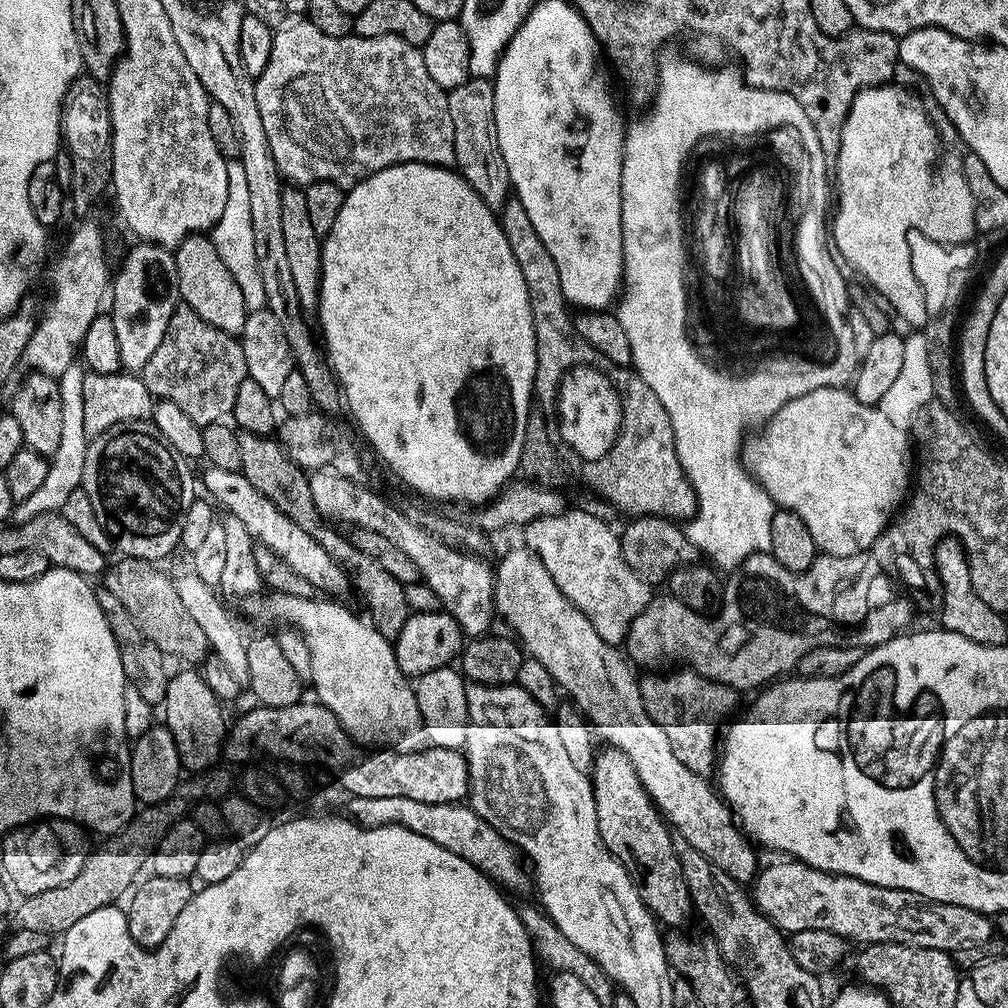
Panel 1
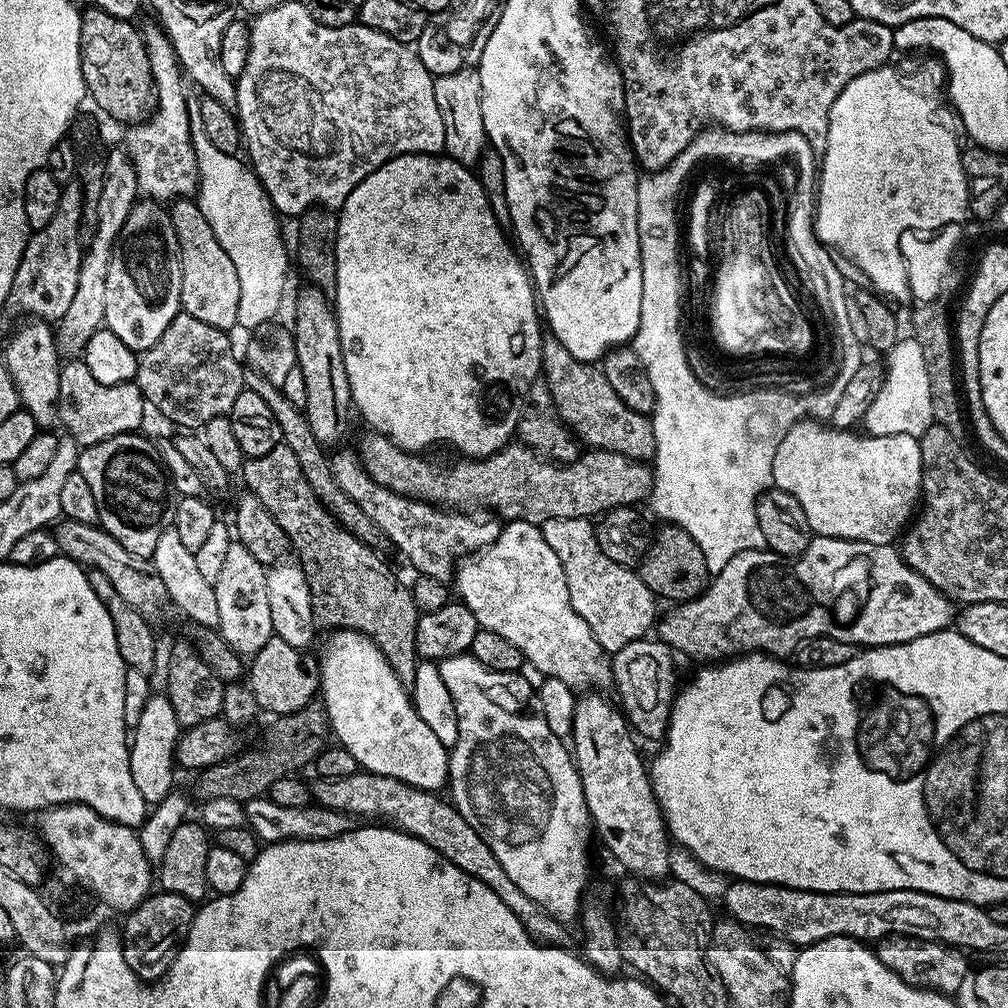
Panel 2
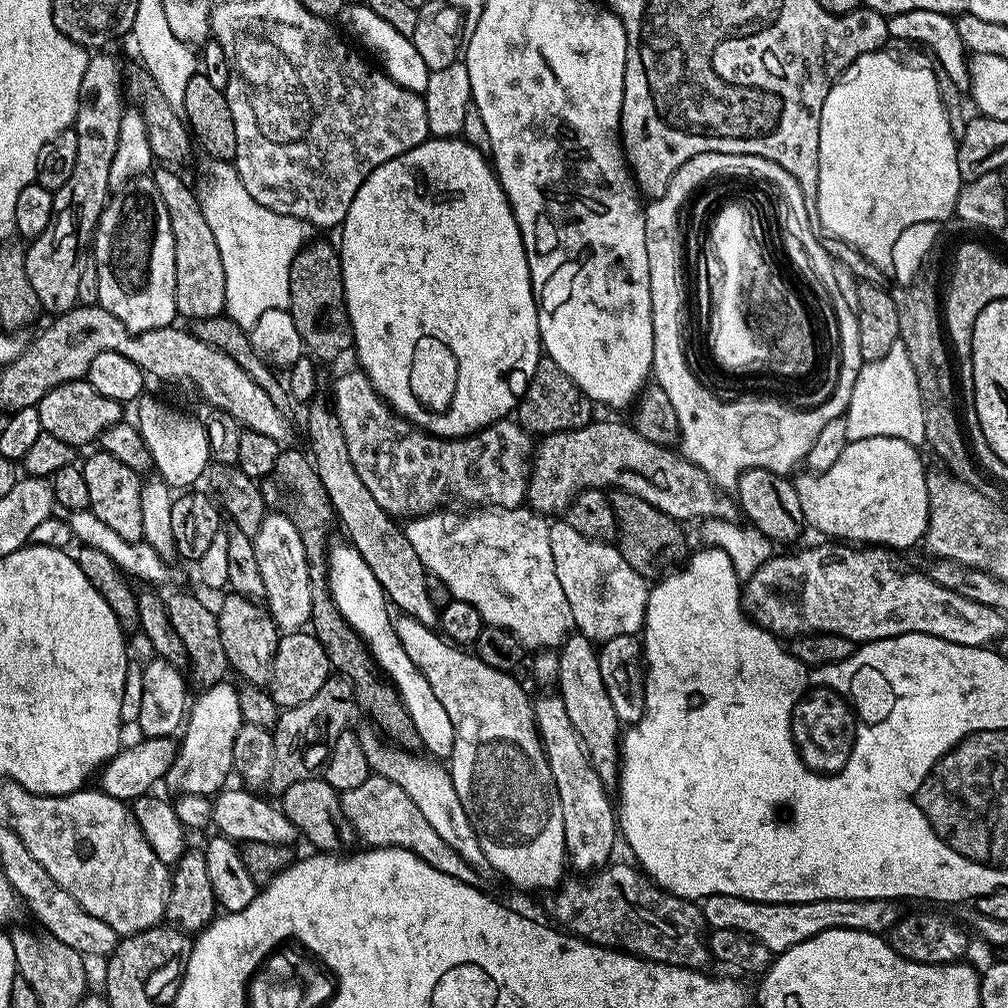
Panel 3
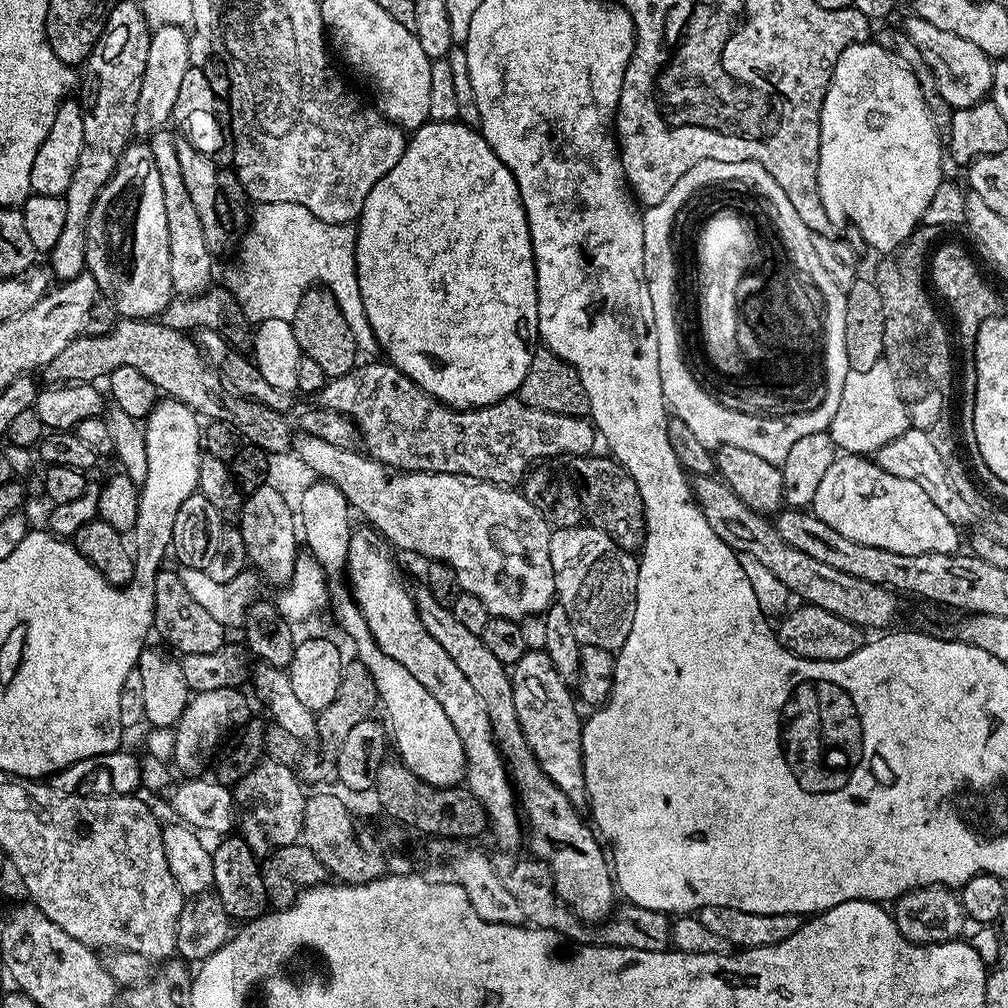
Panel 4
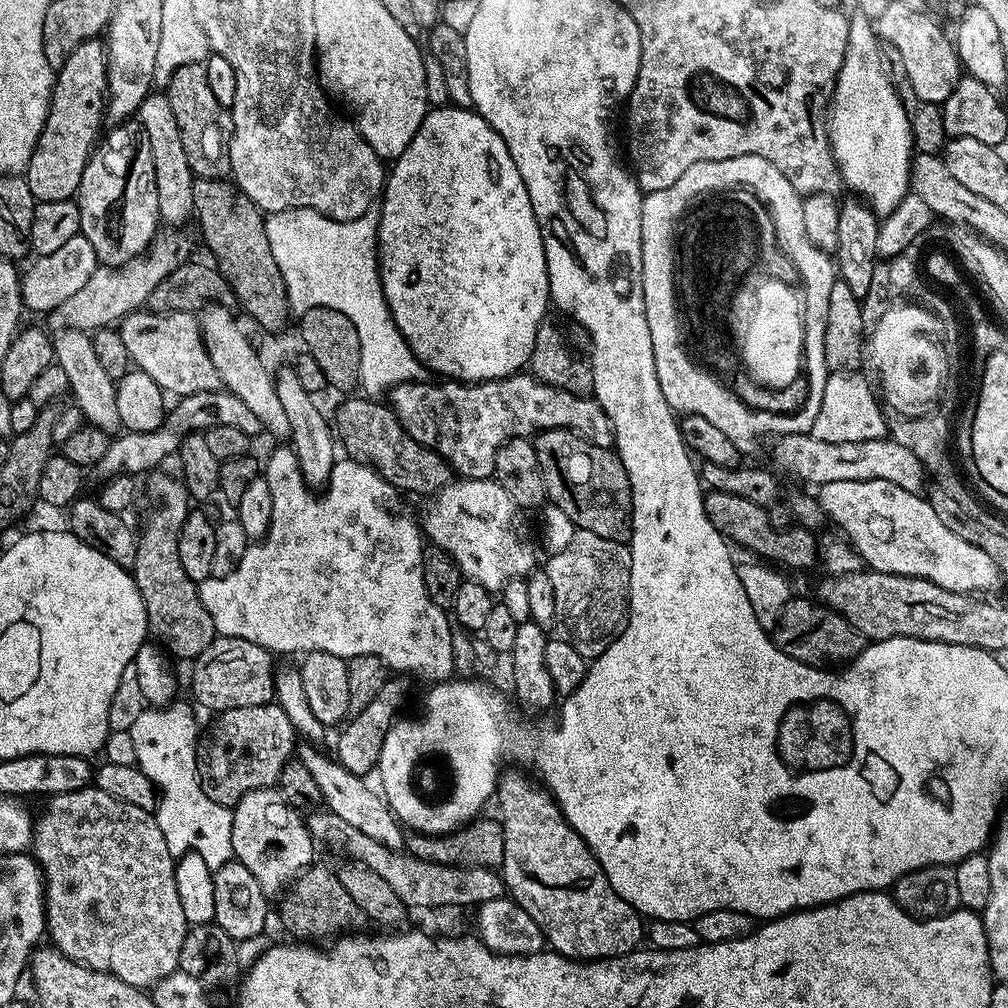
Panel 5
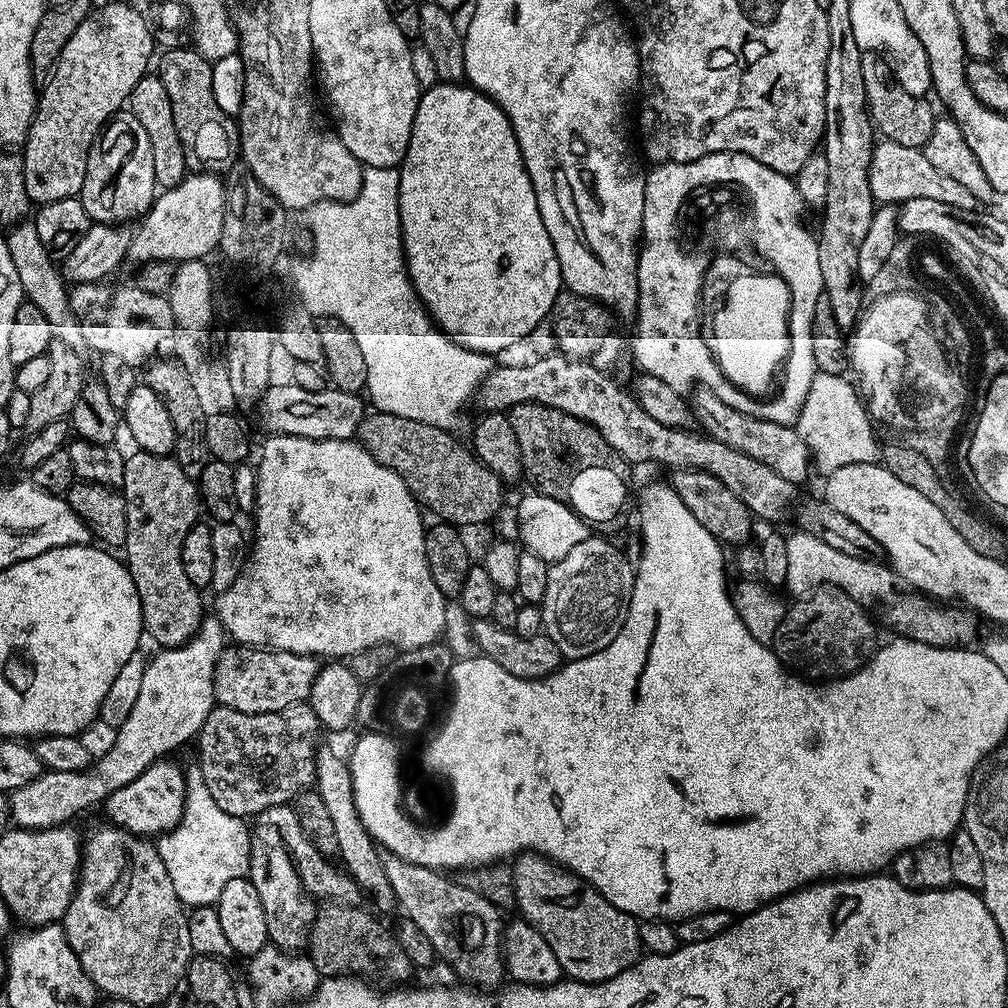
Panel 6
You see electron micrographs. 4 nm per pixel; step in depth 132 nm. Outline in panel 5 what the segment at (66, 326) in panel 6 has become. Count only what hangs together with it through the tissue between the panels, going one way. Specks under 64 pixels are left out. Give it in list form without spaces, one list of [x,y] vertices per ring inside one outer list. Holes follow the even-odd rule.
[[[66,328],[55,333],[52,349],[56,352],[55,364],[66,370],[68,391],[75,407],[82,410],[85,421],[91,427],[109,434],[121,431],[118,418],[118,398],[116,397],[116,381],[106,374],[105,368],[98,362],[94,354],[91,335],[79,332],[77,328]]]

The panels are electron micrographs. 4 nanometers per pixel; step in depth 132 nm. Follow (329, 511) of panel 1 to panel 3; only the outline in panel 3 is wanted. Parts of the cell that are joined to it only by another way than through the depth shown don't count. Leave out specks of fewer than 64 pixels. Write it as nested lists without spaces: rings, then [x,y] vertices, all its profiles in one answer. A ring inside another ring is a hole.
[[[359,370],[337,378],[330,404],[342,426],[342,438],[346,440],[350,462],[354,462],[354,470],[358,470],[358,478],[362,478],[374,502],[378,502],[378,506],[382,506],[382,510],[386,510],[389,516],[424,516],[427,512],[443,509],[447,505],[444,503],[452,499],[473,500],[476,503],[473,505],[492,508],[519,508],[525,503],[534,440],[515,419],[499,420],[470,436],[434,436],[397,414],[376,393],[368,375]]]

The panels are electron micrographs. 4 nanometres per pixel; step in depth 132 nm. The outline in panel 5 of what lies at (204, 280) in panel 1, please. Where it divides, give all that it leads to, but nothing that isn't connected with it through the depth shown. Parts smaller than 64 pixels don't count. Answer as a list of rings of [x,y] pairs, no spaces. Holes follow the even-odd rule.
[[[153,91],[142,102],[135,119],[146,130],[146,138],[150,141],[150,158],[154,158],[154,186],[158,190],[158,214],[161,221],[168,226],[184,226],[194,216],[194,182],[197,177],[192,175],[192,167],[186,158],[186,146],[182,146],[182,130],[178,130],[178,121],[174,118],[174,110],[170,110],[170,102],[163,91]]]

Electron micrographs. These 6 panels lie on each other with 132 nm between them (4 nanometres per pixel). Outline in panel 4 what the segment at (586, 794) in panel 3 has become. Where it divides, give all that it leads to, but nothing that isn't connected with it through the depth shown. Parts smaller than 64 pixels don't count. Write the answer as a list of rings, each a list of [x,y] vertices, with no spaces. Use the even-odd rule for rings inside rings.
[[[524,652],[522,658],[518,658],[516,664],[511,665],[510,675],[512,677],[512,689],[514,690],[514,710],[518,710],[518,722],[522,726],[522,734],[546,778],[566,794],[566,798],[572,800],[573,804],[580,806],[585,803],[584,794],[584,766],[580,763],[580,730],[582,727],[582,715],[576,709],[577,697],[569,685],[554,670],[554,662],[550,662],[548,653]]]

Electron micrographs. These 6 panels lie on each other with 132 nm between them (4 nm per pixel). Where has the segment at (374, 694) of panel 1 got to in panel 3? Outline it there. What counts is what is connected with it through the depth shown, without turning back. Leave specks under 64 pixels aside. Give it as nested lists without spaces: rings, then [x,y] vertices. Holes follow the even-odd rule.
[[[376,740],[363,741],[365,754],[368,756],[371,771],[378,776],[390,778],[390,782],[398,782],[406,794],[410,794],[414,806],[422,810],[426,822],[438,830],[438,838],[450,846],[463,858],[471,868],[484,870],[488,868],[486,854],[482,854],[482,846],[478,842],[478,834],[474,834],[474,826],[470,826],[470,818],[466,818],[466,810],[462,810],[462,802],[458,802],[458,794],[454,790],[451,771],[444,768],[439,759],[429,758],[427,755],[415,756],[412,750],[403,747],[389,746],[387,743],[379,744]],[[385,744],[385,745],[384,745]],[[392,747],[392,748],[387,748]]]

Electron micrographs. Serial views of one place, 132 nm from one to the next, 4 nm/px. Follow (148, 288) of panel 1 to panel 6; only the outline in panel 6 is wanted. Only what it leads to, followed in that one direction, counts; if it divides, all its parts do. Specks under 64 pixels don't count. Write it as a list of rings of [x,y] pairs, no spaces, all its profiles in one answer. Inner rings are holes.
[[[117,114],[105,124],[92,143],[86,162],[86,182],[82,182],[79,199],[89,221],[97,224],[119,224],[143,217],[158,195],[154,174],[154,158],[150,155],[150,141],[138,118]]]

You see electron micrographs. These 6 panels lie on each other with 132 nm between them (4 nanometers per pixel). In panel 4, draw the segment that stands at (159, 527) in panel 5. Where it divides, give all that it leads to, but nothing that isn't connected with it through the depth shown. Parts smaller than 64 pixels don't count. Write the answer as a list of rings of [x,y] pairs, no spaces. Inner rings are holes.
[[[161,570],[157,575],[155,591],[150,595],[150,624],[156,632],[165,640],[163,643],[169,649],[177,648],[180,654],[210,654],[218,650],[226,643],[226,629],[218,623],[203,606],[198,603],[182,586],[182,578],[179,571]]]

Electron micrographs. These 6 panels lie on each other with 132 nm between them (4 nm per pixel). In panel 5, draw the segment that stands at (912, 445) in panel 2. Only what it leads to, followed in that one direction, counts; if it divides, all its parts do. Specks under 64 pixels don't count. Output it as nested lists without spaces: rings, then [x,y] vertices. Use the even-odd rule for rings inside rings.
[[[882,480],[844,481],[819,485],[818,499],[825,517],[849,536],[845,537],[873,572],[926,578],[942,590],[965,594],[988,594],[1002,583],[990,556],[946,530],[923,495]]]

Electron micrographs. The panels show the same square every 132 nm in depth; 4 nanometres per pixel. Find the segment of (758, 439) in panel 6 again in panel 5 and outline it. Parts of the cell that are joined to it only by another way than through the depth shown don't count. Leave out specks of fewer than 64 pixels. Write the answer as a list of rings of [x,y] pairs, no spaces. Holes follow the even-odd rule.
[[[795,432],[794,434],[777,437],[774,441],[774,458],[788,472],[798,479],[819,486],[826,482],[844,481],[876,481],[890,482],[894,486],[902,486],[902,490],[919,493],[920,483],[926,480],[926,469],[912,450],[902,446],[896,440],[867,439],[866,442],[824,442],[811,433]]]

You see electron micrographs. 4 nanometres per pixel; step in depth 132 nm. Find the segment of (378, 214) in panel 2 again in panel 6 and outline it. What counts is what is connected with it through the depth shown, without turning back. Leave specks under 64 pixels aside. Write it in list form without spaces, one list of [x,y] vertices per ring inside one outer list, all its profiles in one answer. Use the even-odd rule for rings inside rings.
[[[439,83],[433,88],[423,89],[418,110],[414,118],[414,126],[410,130],[410,142],[404,155],[404,161],[398,165],[400,169],[400,185],[398,186],[398,206],[402,222],[402,242],[404,243],[404,260],[408,263],[408,276],[420,301],[427,308],[432,323],[441,332],[452,337],[463,348],[472,352],[497,354],[504,352],[511,344],[528,336],[540,323],[549,319],[556,306],[556,298],[562,291],[558,254],[554,250],[554,242],[550,242],[550,234],[546,234],[546,222],[542,222],[542,214],[538,210],[538,198],[534,194],[534,186],[530,182],[530,174],[524,165],[522,150],[518,146],[518,138],[508,121],[505,112],[493,102],[485,92],[469,86],[467,83]]]

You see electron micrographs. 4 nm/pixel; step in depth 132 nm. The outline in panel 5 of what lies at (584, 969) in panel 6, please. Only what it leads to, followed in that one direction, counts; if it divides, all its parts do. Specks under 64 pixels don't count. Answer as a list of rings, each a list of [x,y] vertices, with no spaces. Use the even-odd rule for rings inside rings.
[[[501,771],[500,779],[496,783],[494,793],[495,803],[500,803],[498,819],[504,825],[504,857],[498,871],[504,877],[504,887],[507,895],[515,904],[522,906],[522,910],[526,910],[526,914],[530,914],[530,918],[534,918],[534,922],[538,922],[547,947],[551,951],[557,952],[559,956],[565,956],[571,960],[605,960],[606,958],[614,958],[615,956],[625,956],[627,952],[637,951],[646,936],[645,921],[642,919],[640,913],[636,911],[636,908],[630,906],[630,902],[623,900],[614,890],[614,886],[610,886],[610,878],[606,878],[606,874],[602,870],[598,858],[594,858],[594,854],[590,850],[588,843],[576,833],[574,826],[570,826],[570,822],[564,817],[562,810],[556,804],[556,797],[544,787],[543,783],[537,782],[531,775],[528,776],[523,776],[520,772]]]

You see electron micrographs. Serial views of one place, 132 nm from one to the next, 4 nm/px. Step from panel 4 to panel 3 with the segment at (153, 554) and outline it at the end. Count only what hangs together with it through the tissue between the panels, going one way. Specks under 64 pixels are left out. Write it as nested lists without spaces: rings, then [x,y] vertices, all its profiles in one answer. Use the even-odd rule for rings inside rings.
[[[141,395],[136,402],[138,407],[136,425],[140,436],[146,442],[147,449],[150,450],[153,467],[157,475],[167,481],[169,487],[176,490],[193,487],[195,485],[193,483],[205,475],[212,460],[209,454],[209,439],[204,428],[205,423],[148,395]]]

